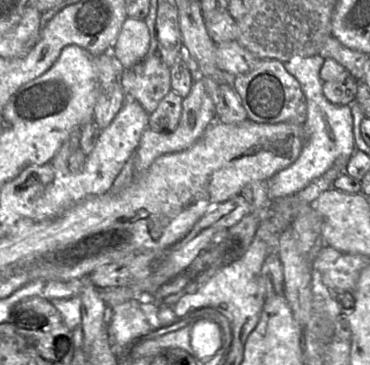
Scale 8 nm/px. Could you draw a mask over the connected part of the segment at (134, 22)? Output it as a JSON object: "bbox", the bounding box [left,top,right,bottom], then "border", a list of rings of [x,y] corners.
{"bbox":[110,18,150,70],"border":[[[127,18],[110,50],[122,70],[143,60],[149,50],[150,35],[144,20]]]}

